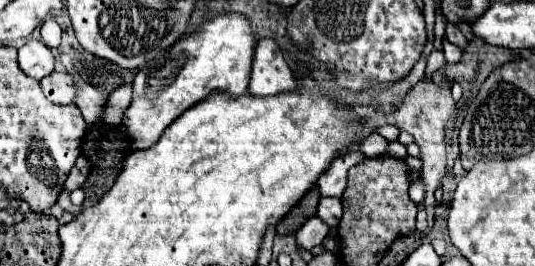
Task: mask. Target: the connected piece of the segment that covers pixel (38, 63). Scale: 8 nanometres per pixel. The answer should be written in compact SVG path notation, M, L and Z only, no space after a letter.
M31 38L19 48L19 66L27 76L41 80L55 70L55 56L41 40Z

